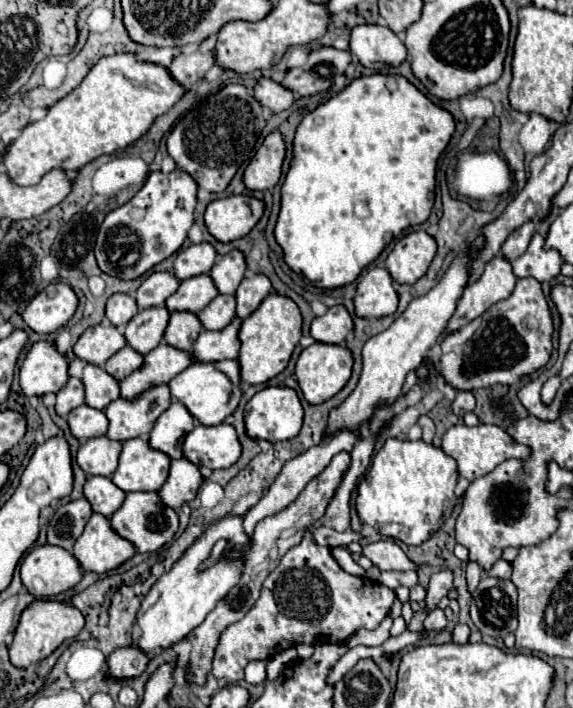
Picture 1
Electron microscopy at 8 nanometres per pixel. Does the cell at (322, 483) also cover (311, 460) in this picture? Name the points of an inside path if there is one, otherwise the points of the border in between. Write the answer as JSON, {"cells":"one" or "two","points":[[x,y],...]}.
{"cells":"two","points":[[277,514],[297,499],[297,496],[307,487],[307,484],[329,465],[331,458],[335,454],[342,451],[350,451]]}

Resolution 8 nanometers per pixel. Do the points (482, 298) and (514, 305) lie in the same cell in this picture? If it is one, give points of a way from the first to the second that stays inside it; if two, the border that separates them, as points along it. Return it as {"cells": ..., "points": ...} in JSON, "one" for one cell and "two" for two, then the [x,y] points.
{"cells":"two","points":[[445,333],[451,333],[456,329],[464,327],[464,325],[468,324],[468,321],[481,316],[493,304],[506,300],[513,293],[518,279]]}

